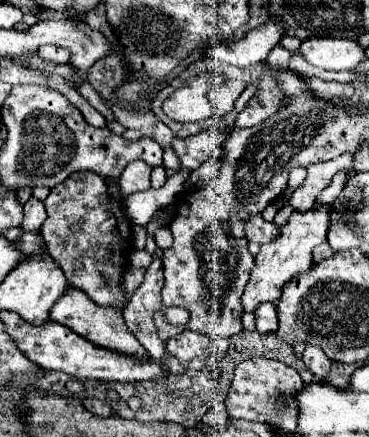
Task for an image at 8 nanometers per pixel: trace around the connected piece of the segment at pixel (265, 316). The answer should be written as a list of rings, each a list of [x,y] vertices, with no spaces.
[[[261,303],[255,311],[255,323],[259,333],[273,333],[277,331],[277,311],[273,303]]]

